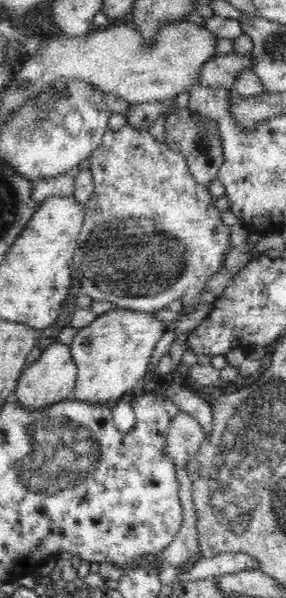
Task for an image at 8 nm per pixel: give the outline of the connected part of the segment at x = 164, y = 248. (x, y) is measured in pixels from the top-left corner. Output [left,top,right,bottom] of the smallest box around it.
[70,125,231,312]

